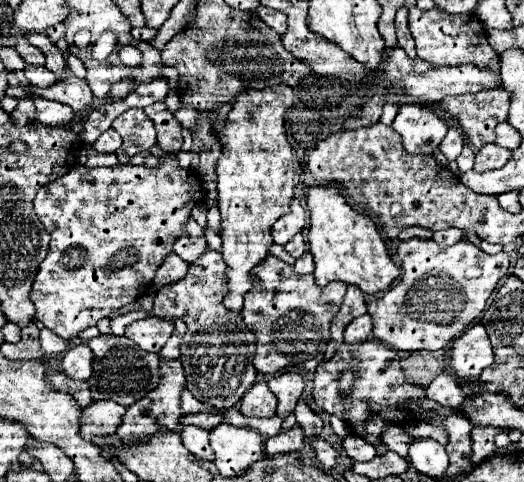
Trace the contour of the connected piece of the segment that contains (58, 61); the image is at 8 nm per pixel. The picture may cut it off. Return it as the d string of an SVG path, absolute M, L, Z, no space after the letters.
M26 34L26 38L30 44L38 46L44 52L44 56L46 56L44 66L48 70L52 70L58 78L62 78L66 72L66 60L64 60L64 54L58 50L58 46L46 34Z

